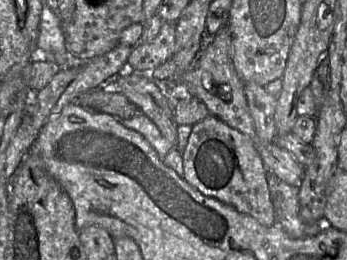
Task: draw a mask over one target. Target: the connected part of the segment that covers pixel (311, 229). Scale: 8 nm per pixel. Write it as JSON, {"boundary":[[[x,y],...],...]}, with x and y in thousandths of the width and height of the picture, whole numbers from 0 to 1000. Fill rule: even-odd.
{"boundary":[[[772,662],[772,715],[801,858],[839,915],[885,915],[914,904],[934,873],[951,869],[928,838],[911,858],[876,854],[862,823],[862,719],[833,712]]]}

